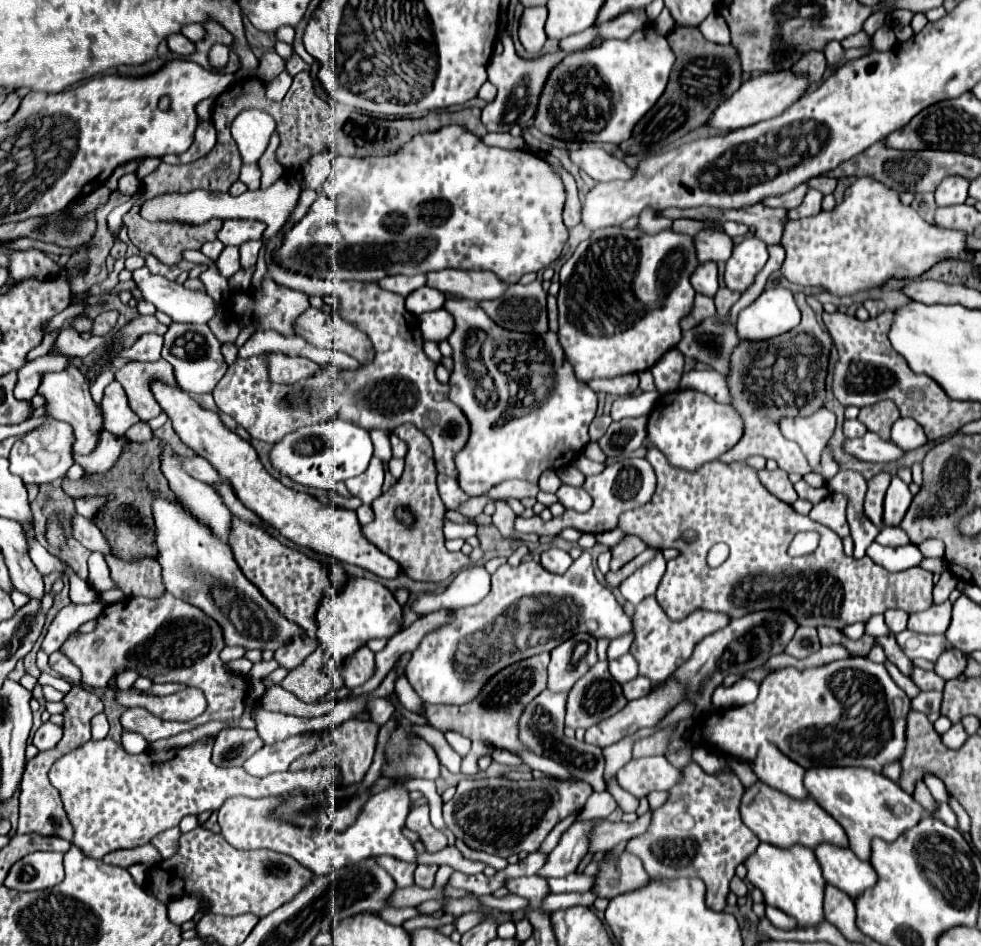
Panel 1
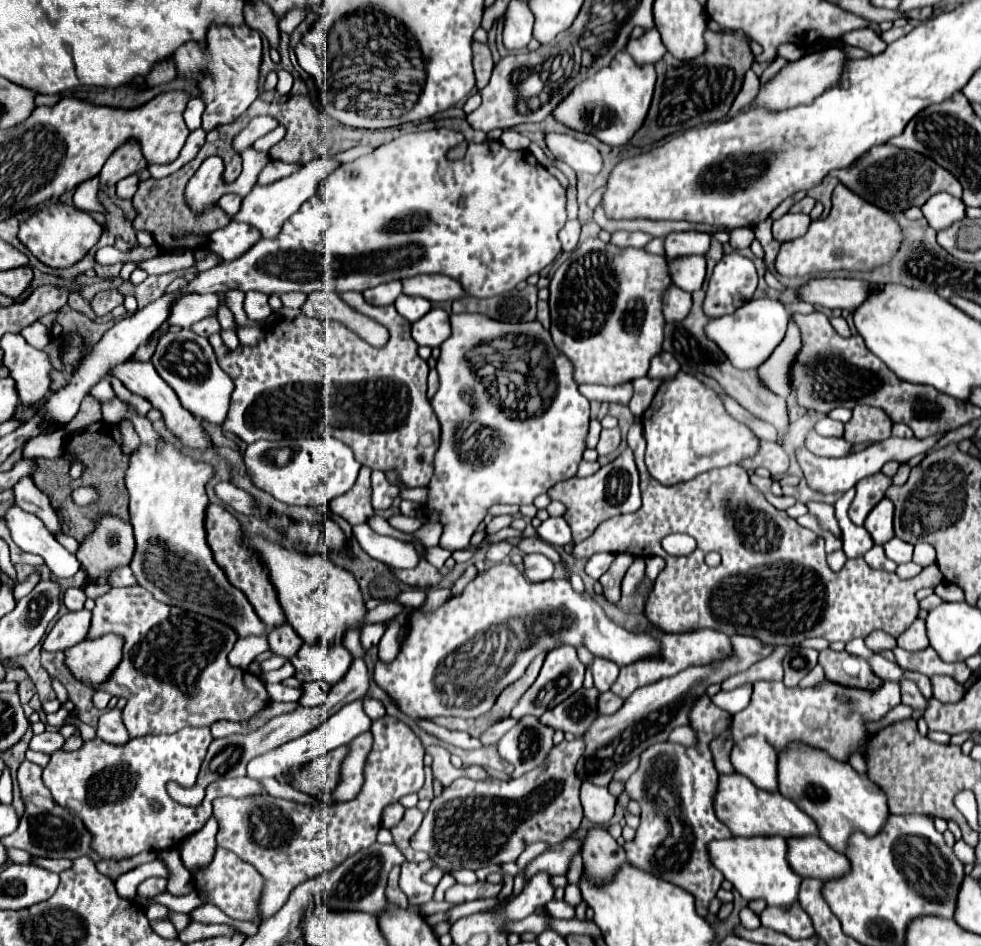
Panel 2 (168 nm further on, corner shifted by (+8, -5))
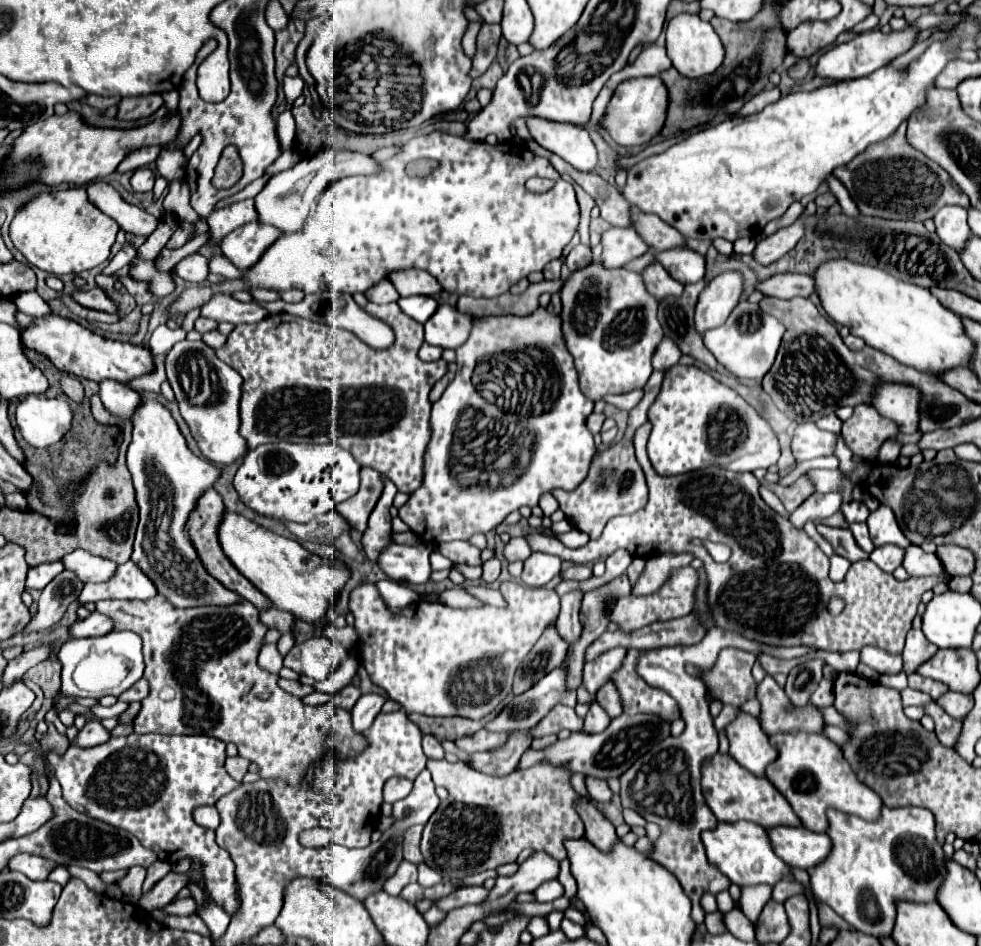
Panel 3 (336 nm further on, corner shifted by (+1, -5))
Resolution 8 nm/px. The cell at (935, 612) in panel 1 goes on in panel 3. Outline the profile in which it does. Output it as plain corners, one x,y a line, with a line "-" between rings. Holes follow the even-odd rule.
910,629
908,631
908,637
906,637
906,647
902,651
902,657
904,657
904,671
910,675
916,671
916,667
924,661
928,661
934,653
938,651
936,645
932,645
922,629

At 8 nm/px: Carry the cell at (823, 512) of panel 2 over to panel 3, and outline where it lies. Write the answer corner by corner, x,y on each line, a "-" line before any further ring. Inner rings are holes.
818,523
816,529
818,529
818,533
820,533
822,537
826,537
826,539
832,543
836,555
846,557
846,559
852,561
852,563
868,557
868,555
864,555
864,551
860,551
860,547
856,547
856,541
852,539
852,533
850,533
848,529
828,527
828,525
824,525
824,523

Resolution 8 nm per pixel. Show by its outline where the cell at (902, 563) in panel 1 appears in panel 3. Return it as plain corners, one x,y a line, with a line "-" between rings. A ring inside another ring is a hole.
884,545
884,547
876,547
872,553
870,553
870,559
886,573
892,573
900,563
902,563
902,557
904,557
904,549
896,547
896,545

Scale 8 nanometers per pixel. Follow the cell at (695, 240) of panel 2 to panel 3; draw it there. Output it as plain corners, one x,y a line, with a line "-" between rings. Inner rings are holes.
632,207
632,215
636,215
636,231
654,251
686,247
686,237
678,229
662,221
658,215
636,211
636,207

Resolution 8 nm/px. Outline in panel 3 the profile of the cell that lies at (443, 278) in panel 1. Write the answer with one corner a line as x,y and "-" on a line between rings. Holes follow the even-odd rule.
420,269
396,271
396,275
390,275
388,279
398,287
400,297
410,297
410,295
436,297
444,291
442,285
436,279
432,279
432,275
428,275
426,271
420,271

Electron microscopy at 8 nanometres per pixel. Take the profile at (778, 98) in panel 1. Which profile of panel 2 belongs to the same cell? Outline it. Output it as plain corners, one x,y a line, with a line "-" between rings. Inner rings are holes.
829,47
817,53
803,55
799,61
787,63
773,81
765,83
759,89
755,105
767,107
767,109
787,109
787,107
795,107
801,103
811,103
811,99
815,99
829,87
841,83
841,67
845,67
845,63
847,63
847,57
841,47

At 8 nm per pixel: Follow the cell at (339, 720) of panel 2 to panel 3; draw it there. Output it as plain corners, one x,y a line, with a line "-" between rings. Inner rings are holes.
362,695
356,701
356,705
350,711
350,715
352,715
352,727
354,727
356,733
364,733
372,725
372,721
380,713
384,701
386,699
382,695

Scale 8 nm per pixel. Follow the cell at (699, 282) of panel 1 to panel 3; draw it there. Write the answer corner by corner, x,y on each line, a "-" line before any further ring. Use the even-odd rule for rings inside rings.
682,247
682,249
676,249
676,251
656,253
656,259
664,265
664,269
676,281
680,281
684,285
702,281
704,275
706,275
706,259
700,253
696,253
688,247

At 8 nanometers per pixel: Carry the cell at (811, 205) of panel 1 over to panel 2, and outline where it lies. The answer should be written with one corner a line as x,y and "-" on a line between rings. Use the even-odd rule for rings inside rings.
787,213
779,221
773,221
773,237
779,243
787,243
789,239
797,239
805,235
811,219
805,213

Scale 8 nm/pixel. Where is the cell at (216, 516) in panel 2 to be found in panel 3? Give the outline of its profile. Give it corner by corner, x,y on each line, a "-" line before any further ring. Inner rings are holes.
210,489
206,491
202,497
200,497
200,503
196,507
196,511
192,513
192,519
188,521
188,535
192,539
192,543
196,543
196,551
200,551
200,559
204,561
204,567
208,567
208,573
214,575
222,585
226,585
228,589
236,591
240,597
244,597
246,601
254,603
256,609
264,611
268,607
272,607
272,601
268,597
264,597
264,593
260,593
236,567
232,567
232,561
226,559
224,551
222,551
222,545
218,541
218,529
220,529
220,523
222,523
222,517
224,517
224,503
222,503
222,497

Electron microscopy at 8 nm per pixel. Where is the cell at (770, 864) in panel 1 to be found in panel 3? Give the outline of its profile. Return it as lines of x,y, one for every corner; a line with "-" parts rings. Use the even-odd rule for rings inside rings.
720,823
716,831
704,831
702,843
706,847
708,861
740,887
752,887
762,883
774,887
784,879
792,879
790,867
774,853
766,829
756,827
756,823

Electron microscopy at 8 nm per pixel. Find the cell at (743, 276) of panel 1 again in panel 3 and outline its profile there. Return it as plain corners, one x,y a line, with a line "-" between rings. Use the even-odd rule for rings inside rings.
728,269
714,277
696,305
696,329
700,333
720,327
732,309
740,303
744,291
744,275
736,269

